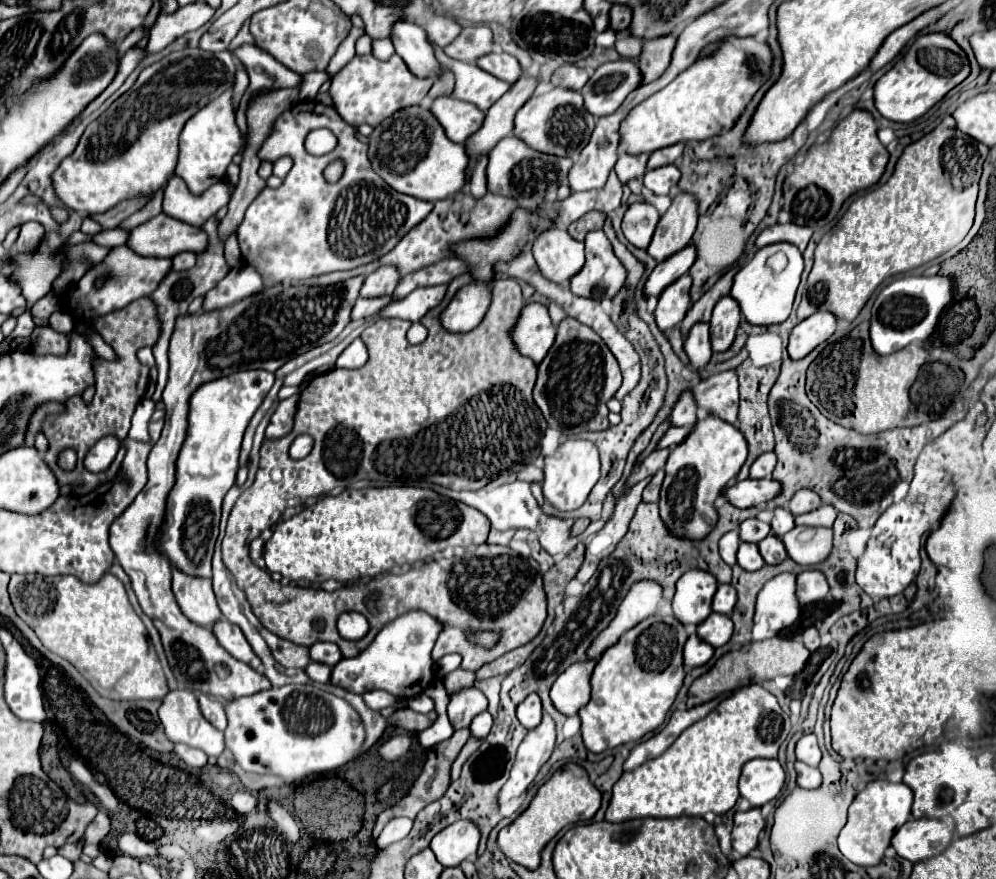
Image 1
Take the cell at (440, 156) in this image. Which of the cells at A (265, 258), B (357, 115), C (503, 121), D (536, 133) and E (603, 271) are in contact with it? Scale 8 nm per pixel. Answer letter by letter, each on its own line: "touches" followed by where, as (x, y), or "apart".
A: touches (390, 185)
B: touches (396, 111)
C: touches (467, 152)
D: apart
E: apart

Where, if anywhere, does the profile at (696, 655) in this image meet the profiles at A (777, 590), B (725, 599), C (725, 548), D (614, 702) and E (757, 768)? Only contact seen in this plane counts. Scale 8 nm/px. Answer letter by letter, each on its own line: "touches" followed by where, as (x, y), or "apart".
A: apart
B: apart
C: apart
D: touches (683, 651)
E: apart

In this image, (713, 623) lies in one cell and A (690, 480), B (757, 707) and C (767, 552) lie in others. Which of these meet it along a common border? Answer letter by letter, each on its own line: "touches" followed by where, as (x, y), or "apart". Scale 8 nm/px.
A: apart
B: apart
C: apart

